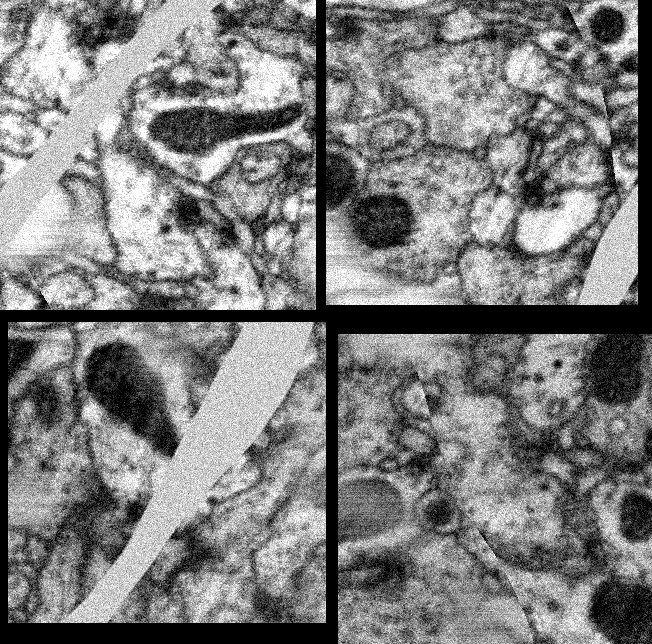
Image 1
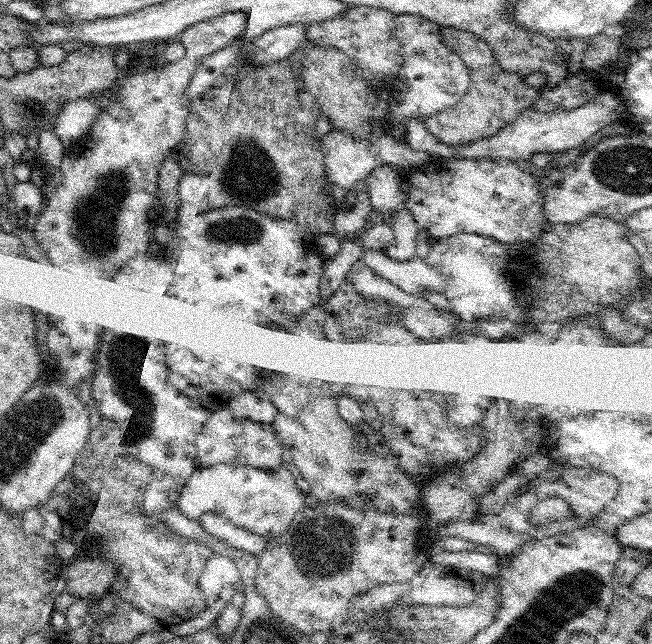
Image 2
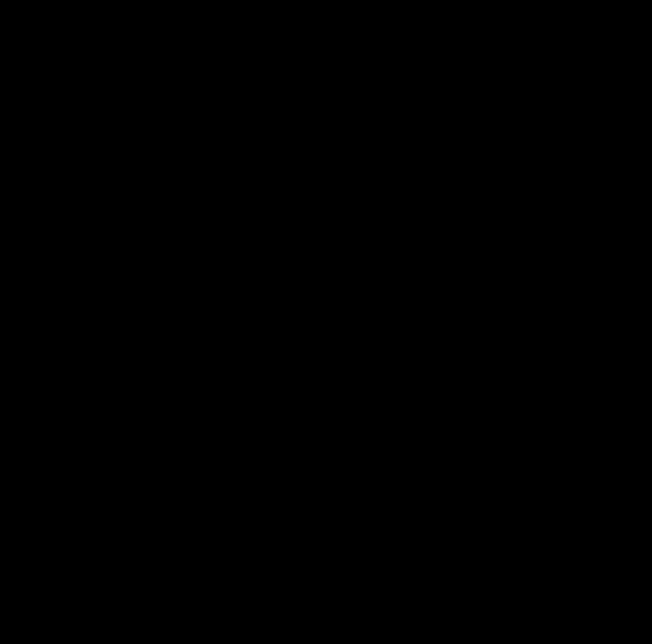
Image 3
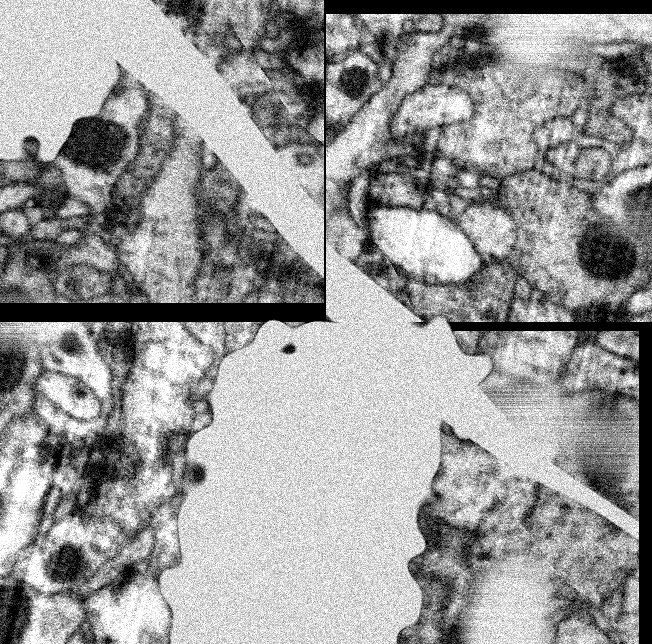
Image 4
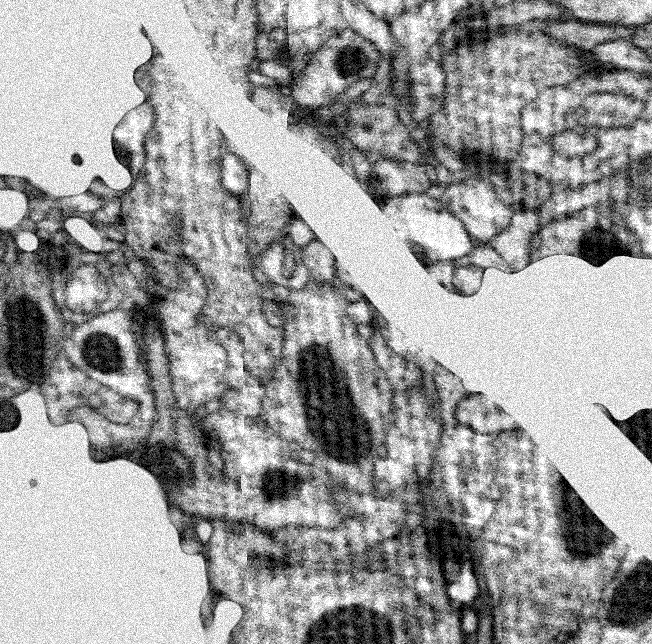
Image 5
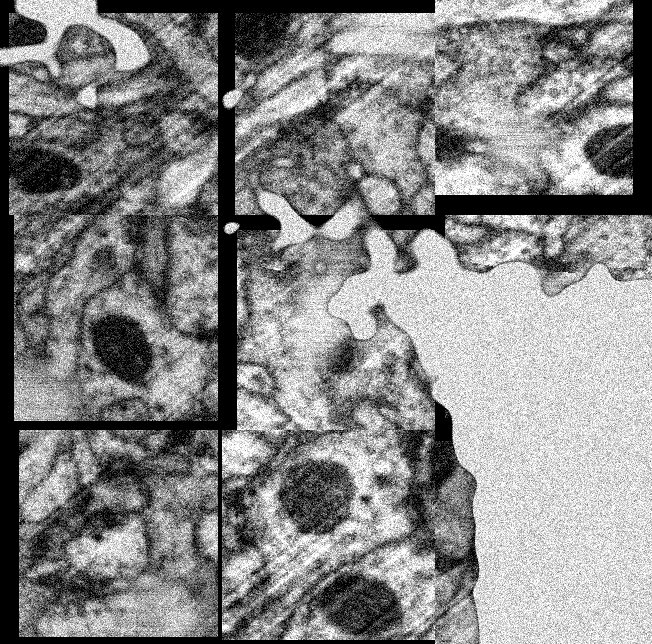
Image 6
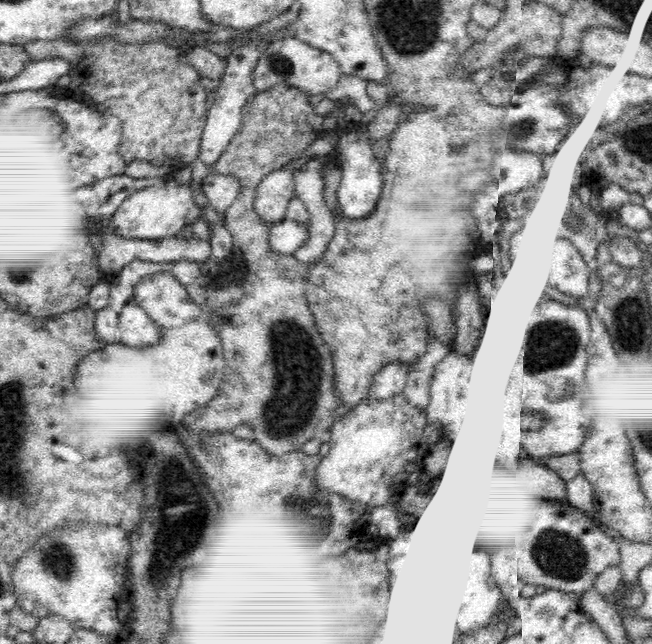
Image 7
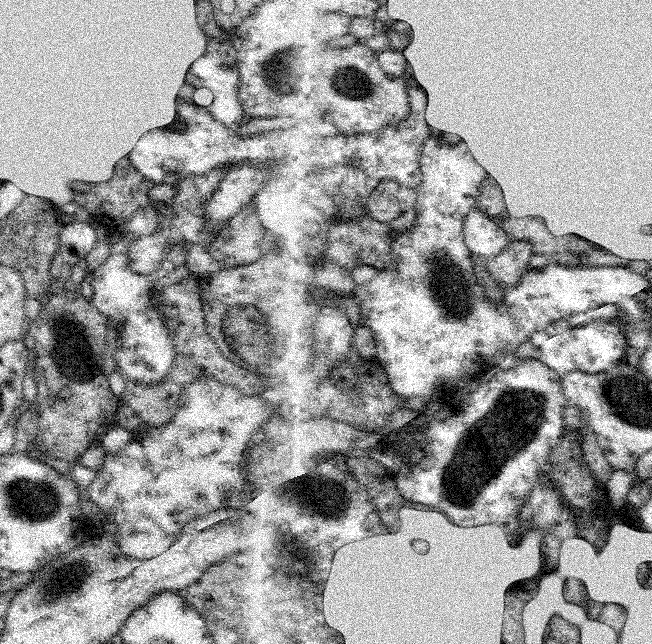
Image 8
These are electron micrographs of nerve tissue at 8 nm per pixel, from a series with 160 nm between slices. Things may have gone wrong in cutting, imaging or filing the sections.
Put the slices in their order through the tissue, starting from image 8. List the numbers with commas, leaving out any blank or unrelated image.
8, 1, 4, 5, 7, 6, 2

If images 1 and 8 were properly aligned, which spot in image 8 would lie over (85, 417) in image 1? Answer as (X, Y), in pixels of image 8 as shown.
(544, 455)

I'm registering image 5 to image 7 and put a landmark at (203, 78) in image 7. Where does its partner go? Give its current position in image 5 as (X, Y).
(440, 64)

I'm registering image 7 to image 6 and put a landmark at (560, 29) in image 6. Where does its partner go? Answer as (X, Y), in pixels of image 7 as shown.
(73, 57)

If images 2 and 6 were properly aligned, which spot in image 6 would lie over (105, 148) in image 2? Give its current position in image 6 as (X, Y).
(124, 206)

